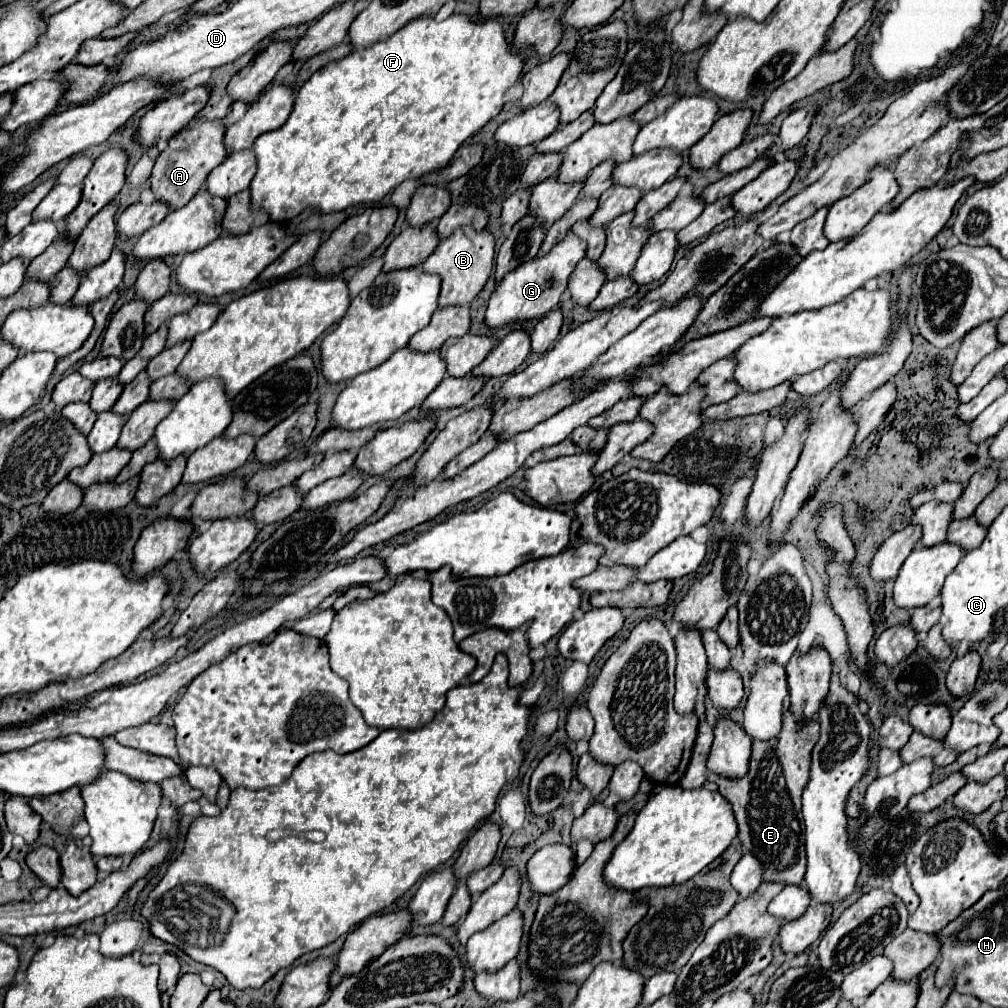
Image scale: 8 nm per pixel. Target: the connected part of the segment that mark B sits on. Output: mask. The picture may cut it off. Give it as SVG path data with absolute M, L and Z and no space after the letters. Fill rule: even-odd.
M464 227L454 231L448 239L440 241L440 245L434 249L434 253L422 263L422 271L436 273L442 279L440 285L440 297L438 307L450 307L450 305L468 305L484 287L492 273L494 265L494 237L488 231L472 231L472 227Z

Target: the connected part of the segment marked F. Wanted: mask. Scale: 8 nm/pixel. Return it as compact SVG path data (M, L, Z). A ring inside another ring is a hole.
M450 15L448 19L436 23L432 17L420 17L418 21L412 21L410 25L402 27L400 33L394 33L390 39L380 41L372 47L360 47L346 55L340 61L332 61L324 65L316 75L312 75L300 89L294 101L294 109L288 117L288 121L272 131L264 133L254 141L254 155L258 159L258 171L250 183L250 205L252 209L264 209L272 221L288 221L298 217L306 209L318 209L320 213L334 213L344 211L346 207L362 205L362 203L380 203L392 189L396 189L406 179L418 179L422 175L440 171L448 165L456 149L462 141L466 141L472 133L480 131L492 117L496 117L502 111L504 95L506 91L516 83L520 71L522 71L522 57L510 49L502 25L498 19L488 19L484 23L472 23L466 15Z

